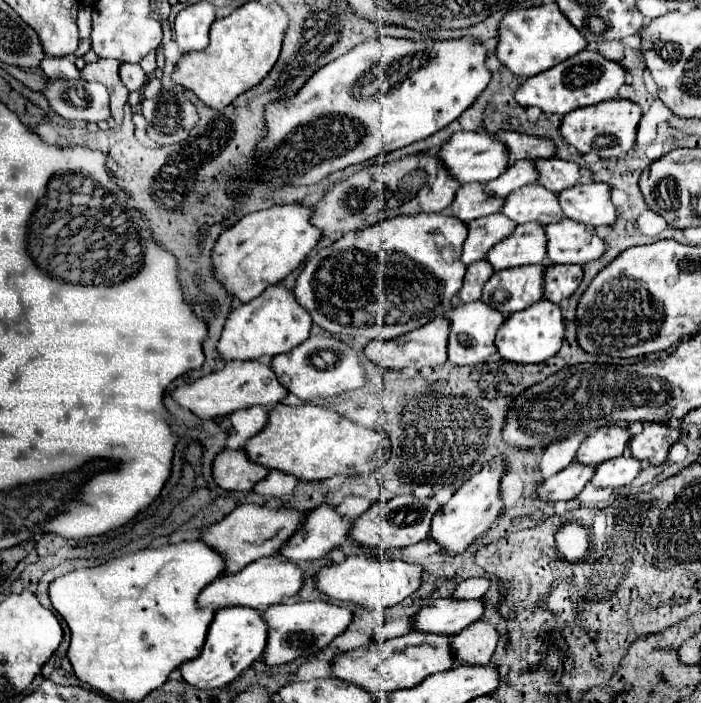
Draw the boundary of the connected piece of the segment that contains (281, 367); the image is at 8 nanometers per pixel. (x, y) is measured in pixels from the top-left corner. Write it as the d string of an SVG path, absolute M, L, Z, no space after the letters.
M310 336L300 346L292 348L290 352L278 354L272 360L272 370L278 376L278 382L294 396L298 396L302 402L310 402L314 398L330 398L340 396L344 392L356 390L364 386L364 370L360 366L360 360L356 352L336 340L336 338L320 338Z

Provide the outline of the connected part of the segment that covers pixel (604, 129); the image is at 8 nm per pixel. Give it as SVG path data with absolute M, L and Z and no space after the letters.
M606 100L590 108L578 108L574 112L568 112L562 118L560 134L580 154L596 152L600 158L612 158L612 156L632 150L636 142L636 128L638 128L640 118L642 118L642 110L638 104L628 102L628 100Z

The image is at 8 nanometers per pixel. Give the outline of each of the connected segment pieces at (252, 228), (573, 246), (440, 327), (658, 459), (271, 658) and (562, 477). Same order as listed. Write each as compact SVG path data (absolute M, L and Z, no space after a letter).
M300 204L272 206L240 218L234 226L222 232L220 240L212 248L212 268L216 280L242 304L256 298L268 286L282 282L290 272L294 272L310 250L320 240L320 230L314 228L310 220L312 208Z
M560 220L554 224L544 226L546 240L548 240L548 260L554 264L586 264L596 260L604 254L606 244L598 238L592 226L574 222L574 220Z
M442 316L438 320L430 320L430 324L398 336L398 340L370 340L364 348L364 356L378 364L384 370L402 370L402 368L434 368L442 366L446 362L446 344L448 344L448 334L450 334L450 324Z
M646 422L644 430L630 438L628 450L632 458L640 462L648 462L650 466L660 466L666 460L668 450L678 440L678 436L680 430L674 430L668 424Z
M294 600L270 606L266 612L262 612L262 620L266 620L268 624L268 644L264 650L264 662L268 666L280 666L300 656L312 656L326 648L338 634L348 628L348 624L352 622L352 612L348 608L324 600Z
M574 462L568 468L564 468L558 474L554 474L552 478L542 480L542 484L536 486L536 494L544 502L572 500L590 482L594 470L596 470L594 466L586 466L586 464Z

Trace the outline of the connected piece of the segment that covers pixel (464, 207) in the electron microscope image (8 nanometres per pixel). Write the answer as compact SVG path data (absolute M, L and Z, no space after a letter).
M478 182L464 184L456 190L456 196L452 202L452 214L462 222L470 222L474 218L500 212L502 202L504 202L502 198L486 196L482 190L482 184Z

